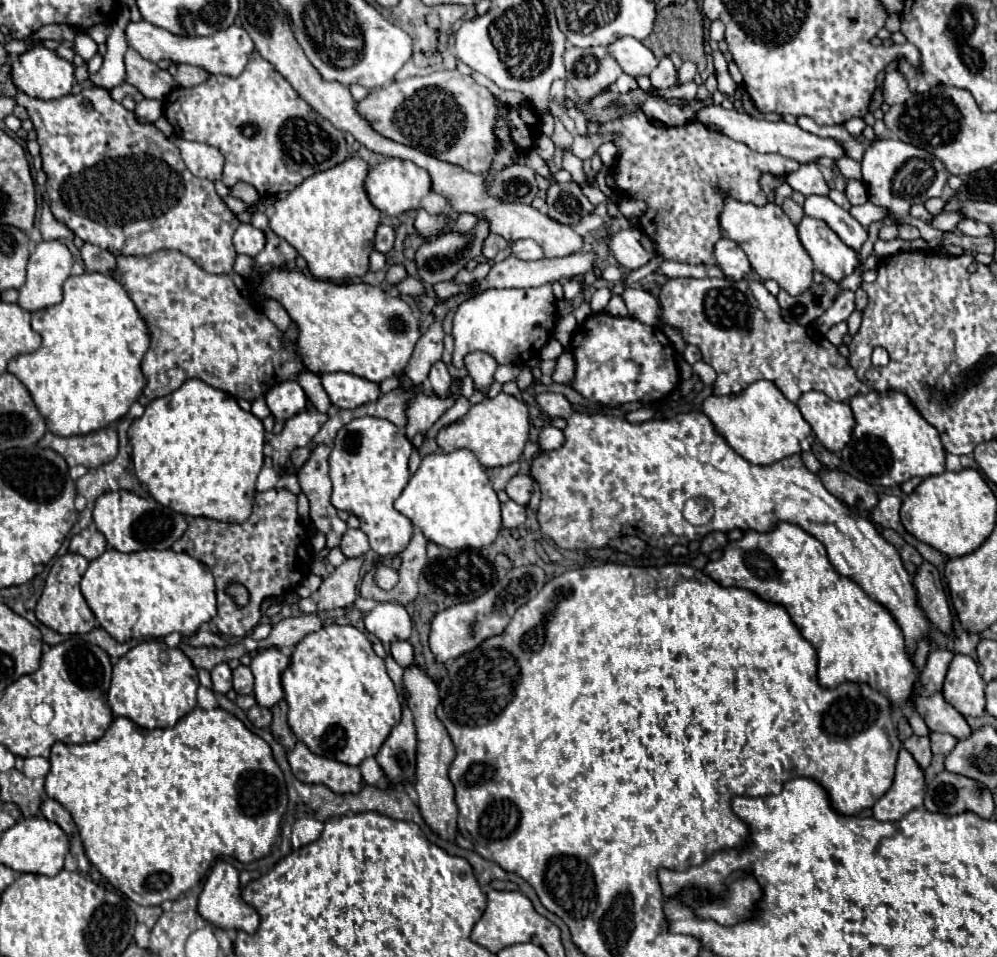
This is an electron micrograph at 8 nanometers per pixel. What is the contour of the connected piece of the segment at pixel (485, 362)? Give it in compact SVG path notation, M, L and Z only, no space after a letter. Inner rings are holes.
M477 351L477 353L465 355L465 367L475 381L475 389L481 389L487 393L489 385L493 383L493 373L497 369L497 361L493 361L493 357L489 357L487 353Z

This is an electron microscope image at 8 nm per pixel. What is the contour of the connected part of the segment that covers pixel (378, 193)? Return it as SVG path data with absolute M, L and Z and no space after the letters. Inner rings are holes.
M385 159L369 171L367 181L365 181L365 189L367 189L367 195L369 195L371 203L379 211L383 211L385 215L395 217L395 215L403 215L407 211L419 209L421 199L431 193L431 177L429 177L429 173L425 173L425 169L413 165L411 161Z

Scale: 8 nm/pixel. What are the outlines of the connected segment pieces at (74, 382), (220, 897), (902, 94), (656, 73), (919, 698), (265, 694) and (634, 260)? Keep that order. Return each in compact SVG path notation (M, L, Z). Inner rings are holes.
M87 271L83 275L71 275L63 283L63 301L59 305L35 311L31 317L31 327L43 337L41 347L33 353L11 359L7 371L29 389L51 433L61 437L77 437L105 429L113 421L121 419L129 411L131 403L141 395L141 389L145 387L141 359L149 349L149 331L131 297L125 293L125 287L111 275Z
M217 861L215 867L211 869L211 875L205 881L205 887L199 895L199 907L197 911L211 923L223 929L243 929L247 933L253 933L259 927L259 913L255 907L245 903L241 899L241 883L239 883L239 871L227 863L227 861Z
M889 71L885 73L885 83L883 83L883 101L887 105L895 103L905 103L911 97L909 85L905 77L899 71Z
M661 57L659 59L659 65L653 69L653 73L649 75L649 79L651 79L651 85L653 87L667 89L667 87L673 87L675 75L677 75L677 69L671 63L671 59L669 57Z
M933 693L929 697L925 697L925 695L913 695L913 705L921 713L921 717L925 719L925 723L927 723L927 727L931 731L951 733L957 739L963 739L963 737L967 737L971 733L965 717L961 713L957 713L943 699L941 693Z
M271 647L259 651L251 661L251 671L255 675L255 699L261 707L273 707L283 699L281 673L289 667L291 657L287 657L281 649Z
M625 229L609 237L611 251L615 259L625 267L625 269L639 269L643 267L653 255L653 243L649 241L649 235L643 233L641 229Z

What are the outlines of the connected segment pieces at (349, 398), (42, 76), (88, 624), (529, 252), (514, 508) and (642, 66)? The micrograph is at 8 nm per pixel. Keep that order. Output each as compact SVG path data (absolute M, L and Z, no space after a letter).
M325 373L321 375L321 385L331 403L339 409L355 409L365 403L377 401L381 393L377 383L351 373Z
M35 45L11 63L13 85L37 99L59 99L73 87L73 65L55 51Z
M67 553L63 557L55 559L55 563L53 563L49 575L47 575L43 593L37 601L37 607L35 607L37 619L43 625L47 625L49 629L53 629L61 635L89 633L95 627L95 615L91 613L91 609L85 603L85 599L81 595L81 589L79 589L79 581L81 581L87 565L89 565L89 561L83 555L77 555L77 553Z
M523 239L523 241L515 241L511 245L511 251L517 259L523 259L523 261L535 261L535 259L543 259L543 249L531 241L531 239Z
M507 501L503 505L503 527L519 527L525 521L525 507L515 501Z
M621 37L621 41L613 41L607 45L607 53L621 65L627 75L649 75L657 65L657 57L635 37Z

